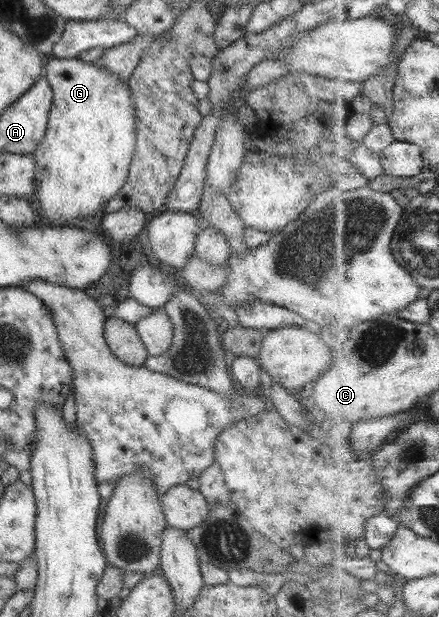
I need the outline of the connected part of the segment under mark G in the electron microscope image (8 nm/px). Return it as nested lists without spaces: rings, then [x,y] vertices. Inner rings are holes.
[[[49,53],[48,56],[50,59],[44,67],[43,75],[47,78],[47,84],[49,84],[49,88],[51,88],[52,91],[52,104],[48,114],[45,135],[32,153],[33,157],[35,157],[34,201],[36,201],[37,205],[41,208],[41,213],[43,213],[44,221],[47,224],[54,226],[80,224],[83,217],[89,217],[89,215],[97,213],[99,207],[103,207],[111,197],[115,197],[115,194],[120,191],[127,179],[129,164],[131,163],[133,152],[135,152],[135,105],[133,105],[133,99],[131,99],[131,91],[129,91],[129,87],[127,87],[127,80],[119,79],[117,75],[111,75],[109,69],[105,71],[98,63],[84,63],[80,61],[78,57],[55,58],[51,53]]]

